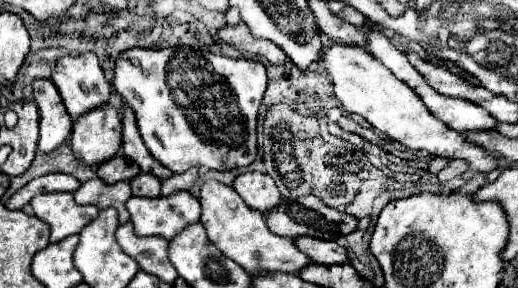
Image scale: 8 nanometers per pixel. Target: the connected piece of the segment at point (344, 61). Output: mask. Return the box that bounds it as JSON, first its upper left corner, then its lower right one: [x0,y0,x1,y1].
[316,40,496,178]

